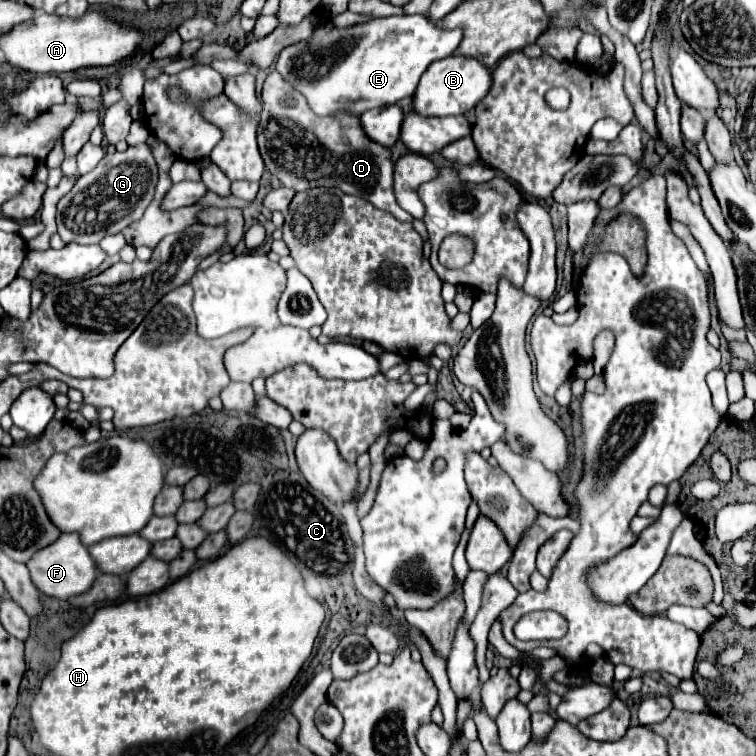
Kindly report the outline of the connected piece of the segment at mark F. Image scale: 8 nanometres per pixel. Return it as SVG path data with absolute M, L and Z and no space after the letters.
M76 532L62 534L56 544L50 544L50 548L44 548L44 552L36 552L36 556L32 556L26 566L32 572L32 582L38 586L38 590L58 600L68 600L72 596L88 592L100 574L94 558L90 556L88 548L80 542L80 534Z

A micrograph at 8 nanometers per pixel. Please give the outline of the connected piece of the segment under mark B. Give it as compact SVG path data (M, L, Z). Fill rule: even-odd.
M462 54L448 56L448 58L432 62L428 72L424 72L424 76L420 78L420 88L416 90L416 96L414 96L414 110L424 112L424 116L458 116L458 114L466 114L480 100L486 98L490 86L492 86L492 72L480 60L470 58L470 56L462 56Z

